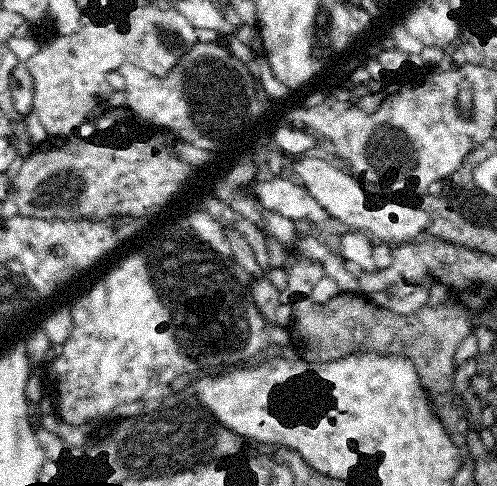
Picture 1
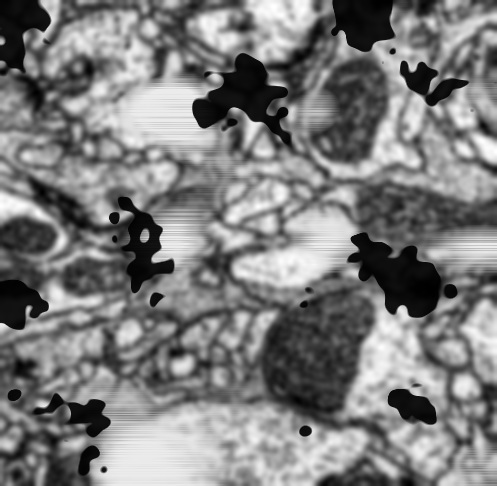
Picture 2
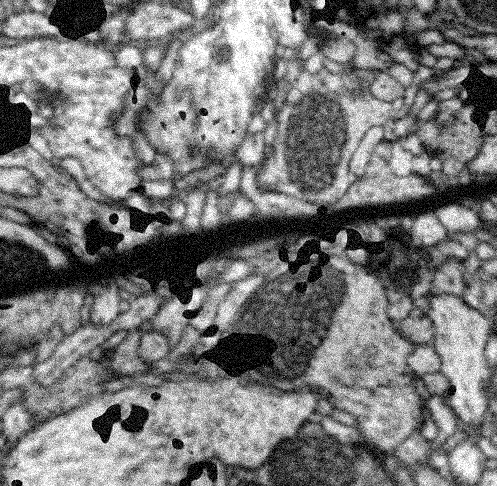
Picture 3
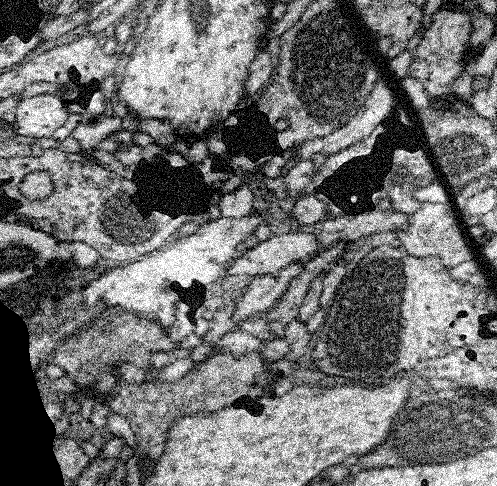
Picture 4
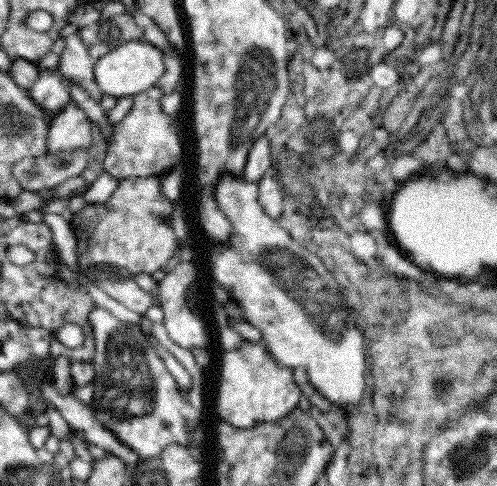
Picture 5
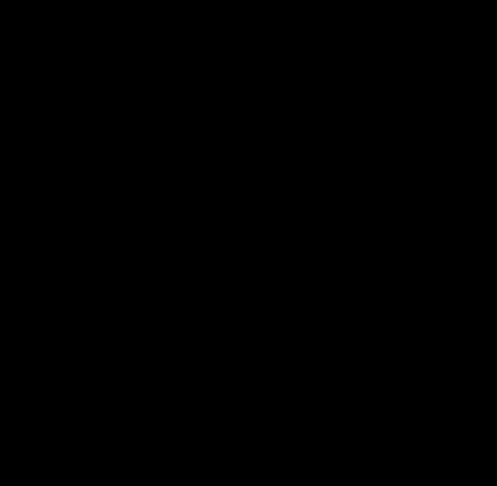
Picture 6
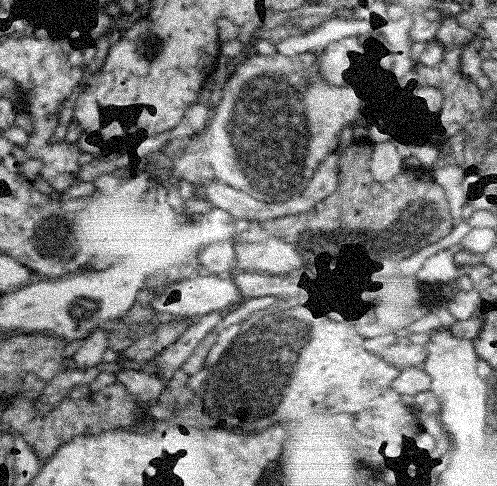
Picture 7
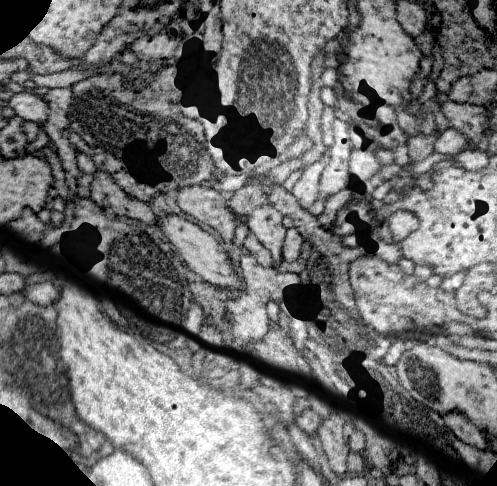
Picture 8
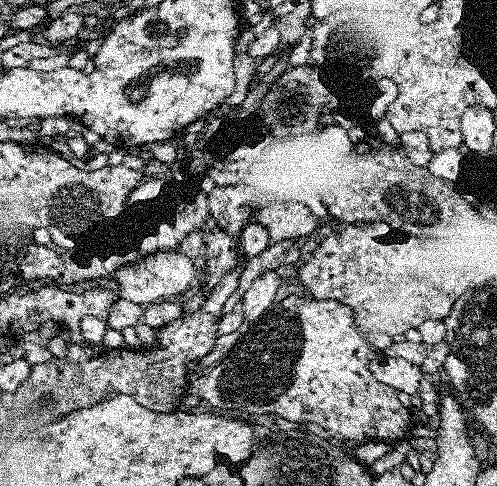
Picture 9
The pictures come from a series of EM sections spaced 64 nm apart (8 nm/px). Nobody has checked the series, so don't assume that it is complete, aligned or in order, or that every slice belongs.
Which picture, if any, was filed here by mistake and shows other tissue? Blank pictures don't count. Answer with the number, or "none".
5

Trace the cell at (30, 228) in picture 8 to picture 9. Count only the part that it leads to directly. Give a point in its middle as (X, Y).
(409, 351)

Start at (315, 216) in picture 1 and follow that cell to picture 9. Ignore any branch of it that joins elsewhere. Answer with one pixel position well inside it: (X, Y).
(165, 278)

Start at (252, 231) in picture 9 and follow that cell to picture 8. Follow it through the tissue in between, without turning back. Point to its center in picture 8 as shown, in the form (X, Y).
(261, 254)

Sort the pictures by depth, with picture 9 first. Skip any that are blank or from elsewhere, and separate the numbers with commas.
9, 1, 4, 7, 3, 2, 8

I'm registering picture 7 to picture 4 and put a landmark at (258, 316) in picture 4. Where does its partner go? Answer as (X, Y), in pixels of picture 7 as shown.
(156, 354)

